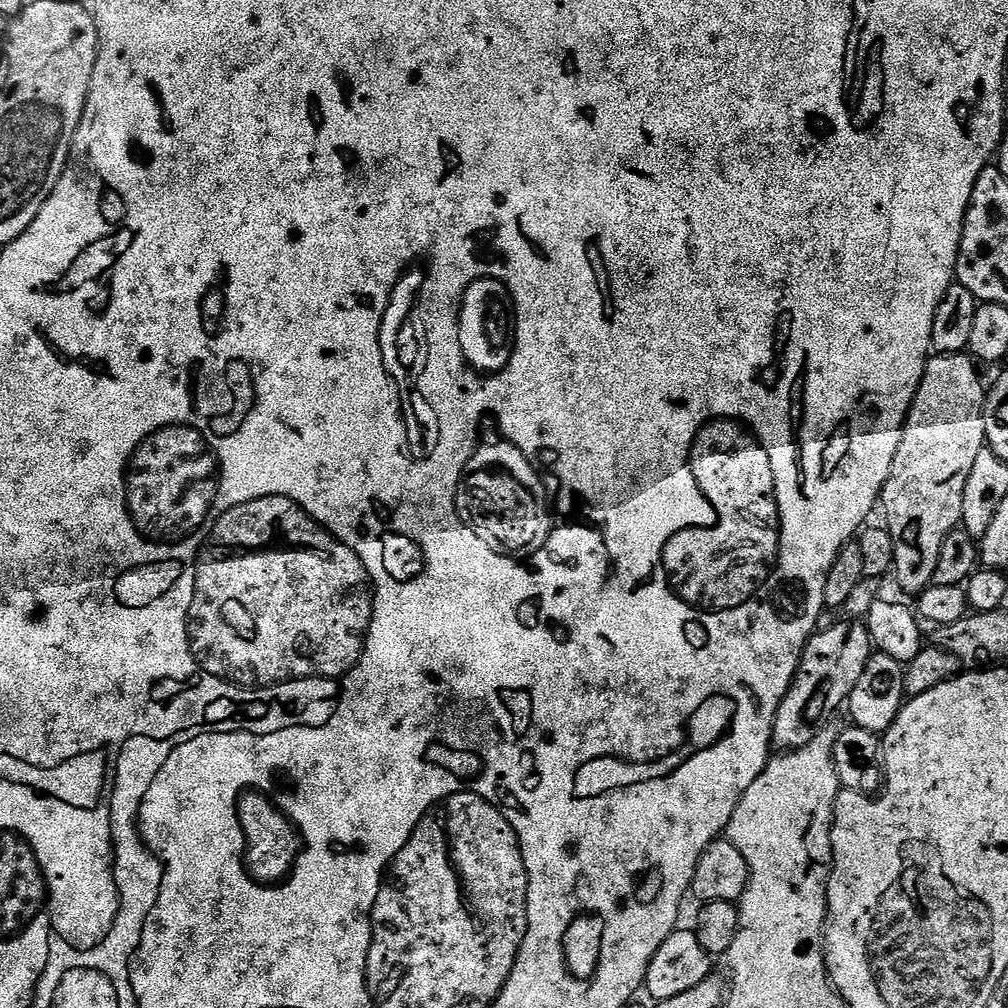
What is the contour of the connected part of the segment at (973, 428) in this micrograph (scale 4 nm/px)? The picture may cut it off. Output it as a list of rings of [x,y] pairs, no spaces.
[[[941,352],[929,359],[922,374],[922,382],[916,391],[908,421],[904,423],[902,442],[898,442],[898,454],[890,466],[890,478],[886,478],[880,492],[879,507],[884,507],[884,520],[890,538],[894,538],[894,562],[892,572],[896,584],[911,598],[919,597],[932,584],[934,570],[938,570],[938,554],[942,554],[942,542],[960,524],[962,518],[962,490],[966,490],[966,478],[978,454],[986,446],[984,439],[984,406],[986,384],[980,381],[977,361],[964,352]]]

